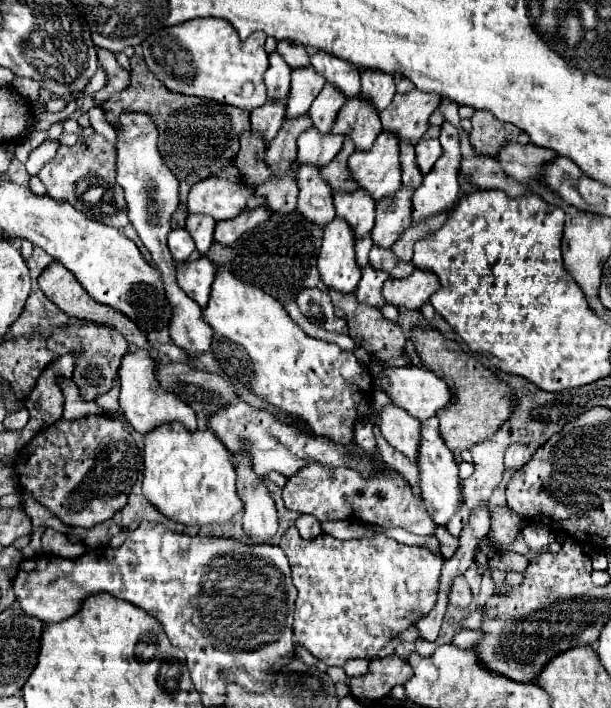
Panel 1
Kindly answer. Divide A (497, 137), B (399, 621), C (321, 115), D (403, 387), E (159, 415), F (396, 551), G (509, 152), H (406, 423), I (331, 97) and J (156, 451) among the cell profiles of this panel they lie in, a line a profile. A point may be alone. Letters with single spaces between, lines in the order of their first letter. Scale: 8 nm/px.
A
B F
C I
D
E
G
H
J

